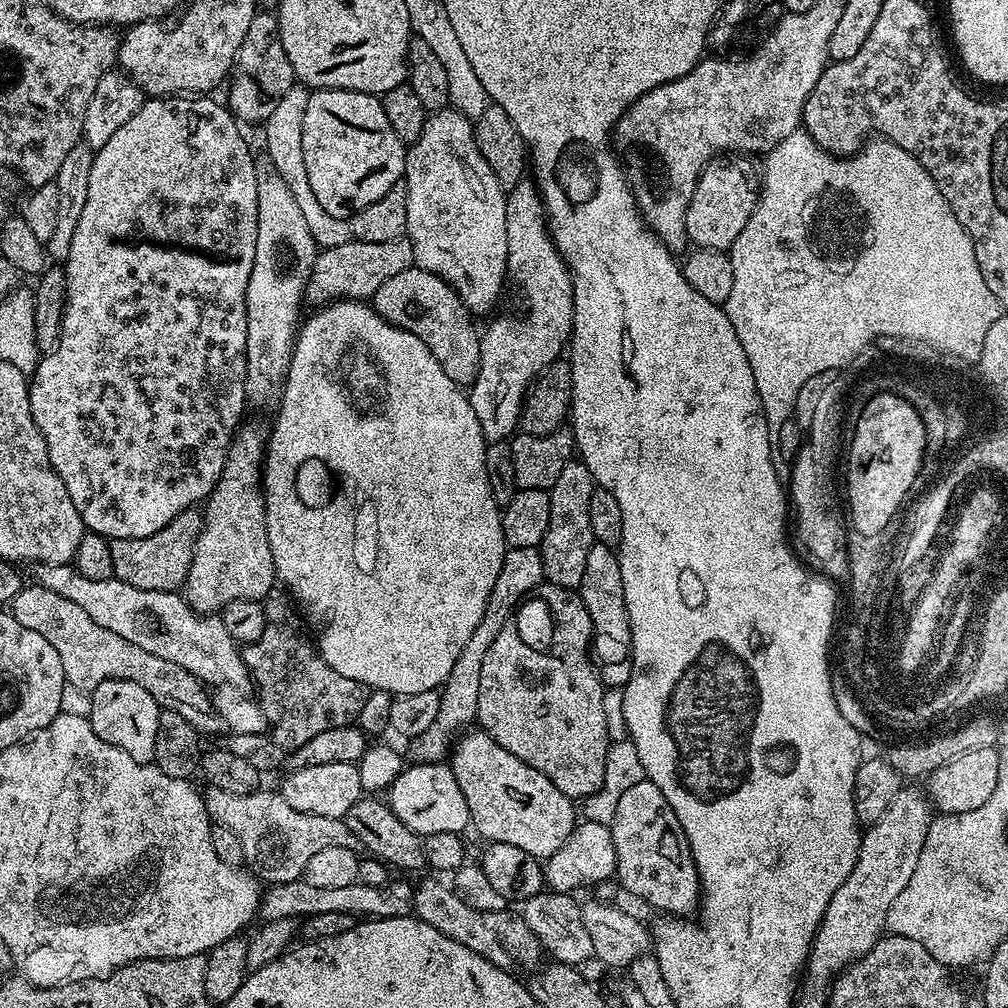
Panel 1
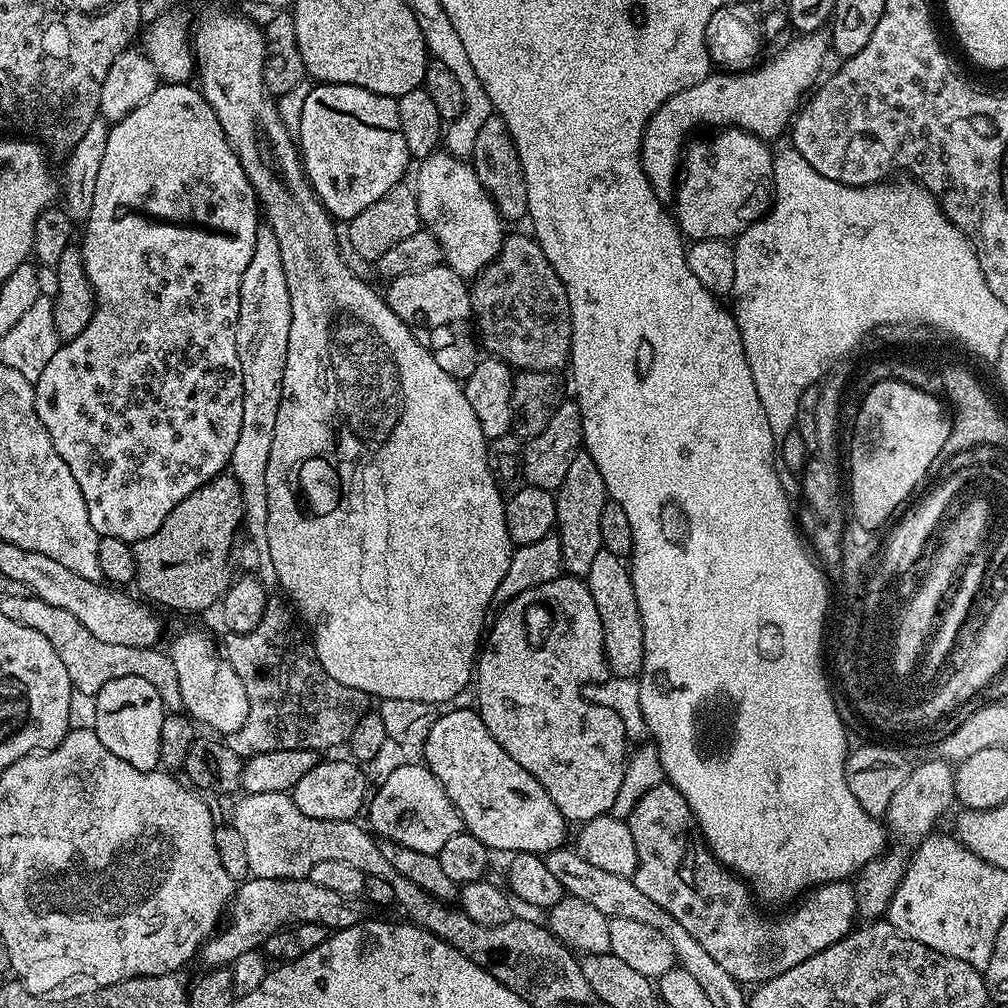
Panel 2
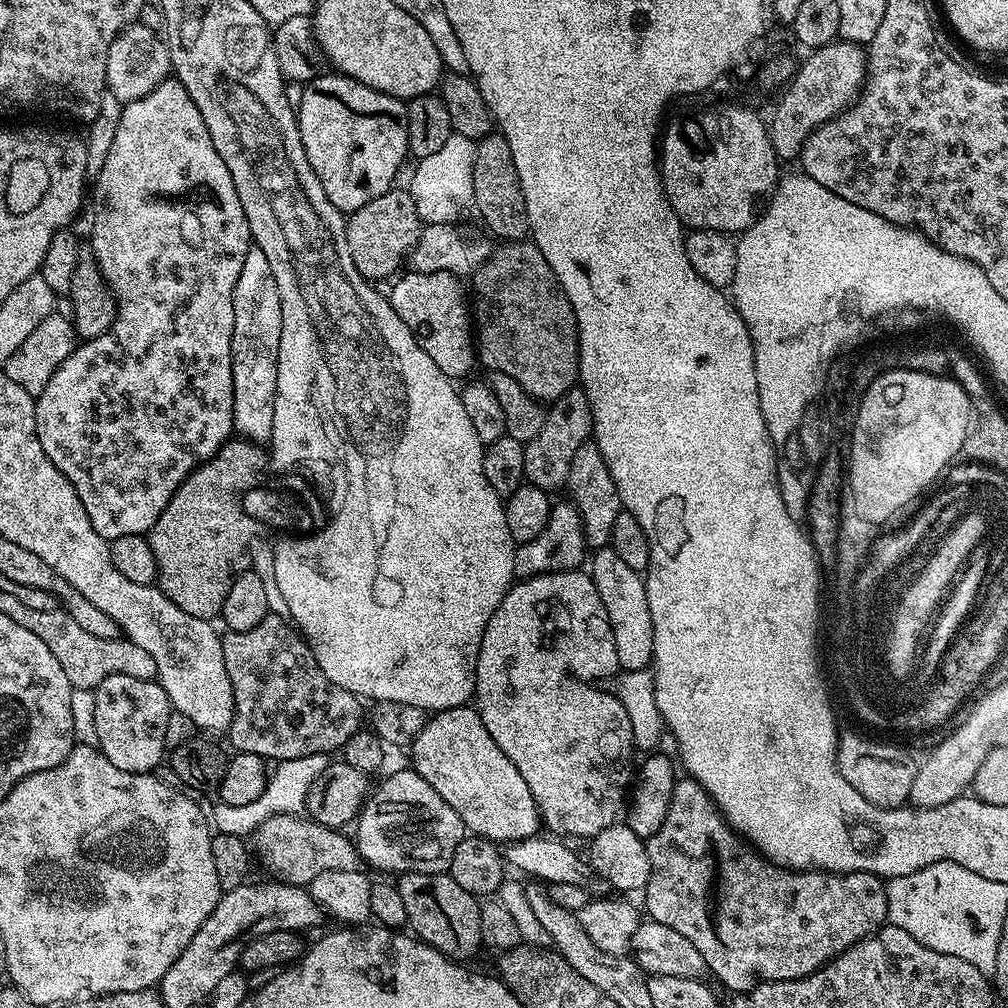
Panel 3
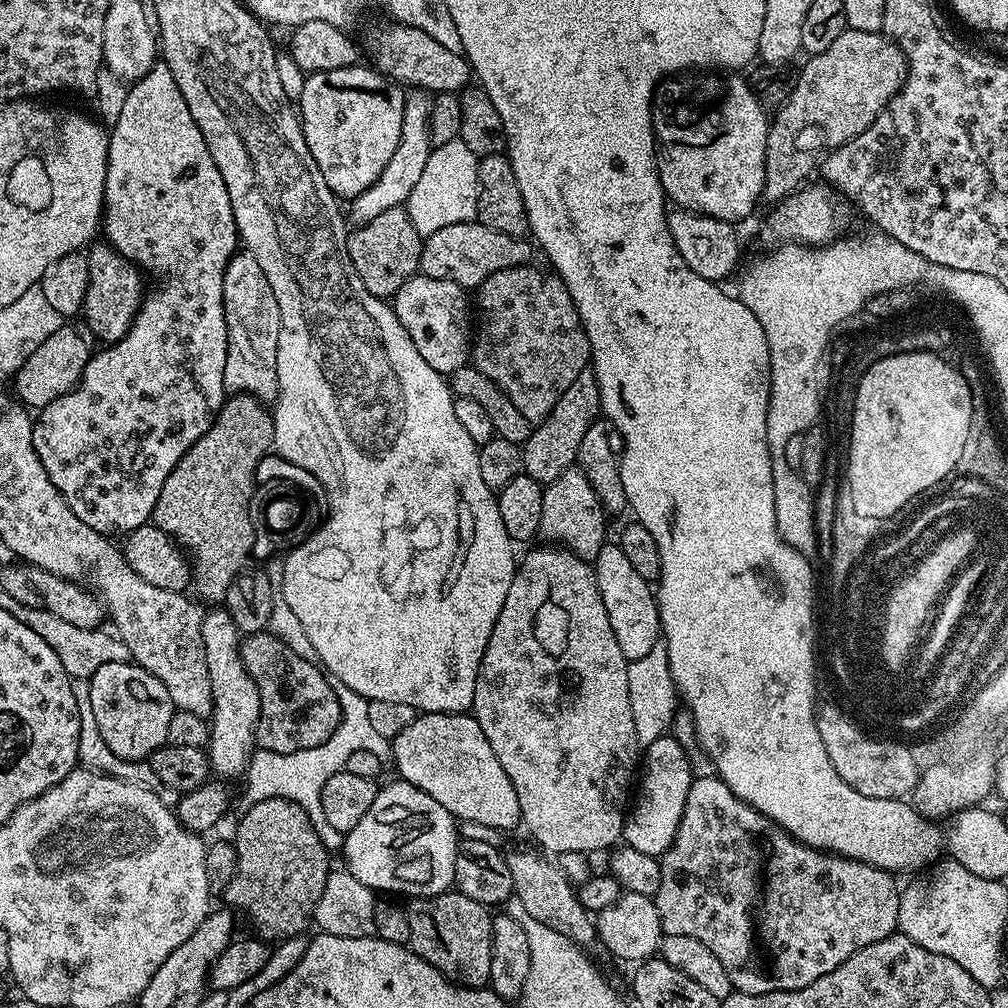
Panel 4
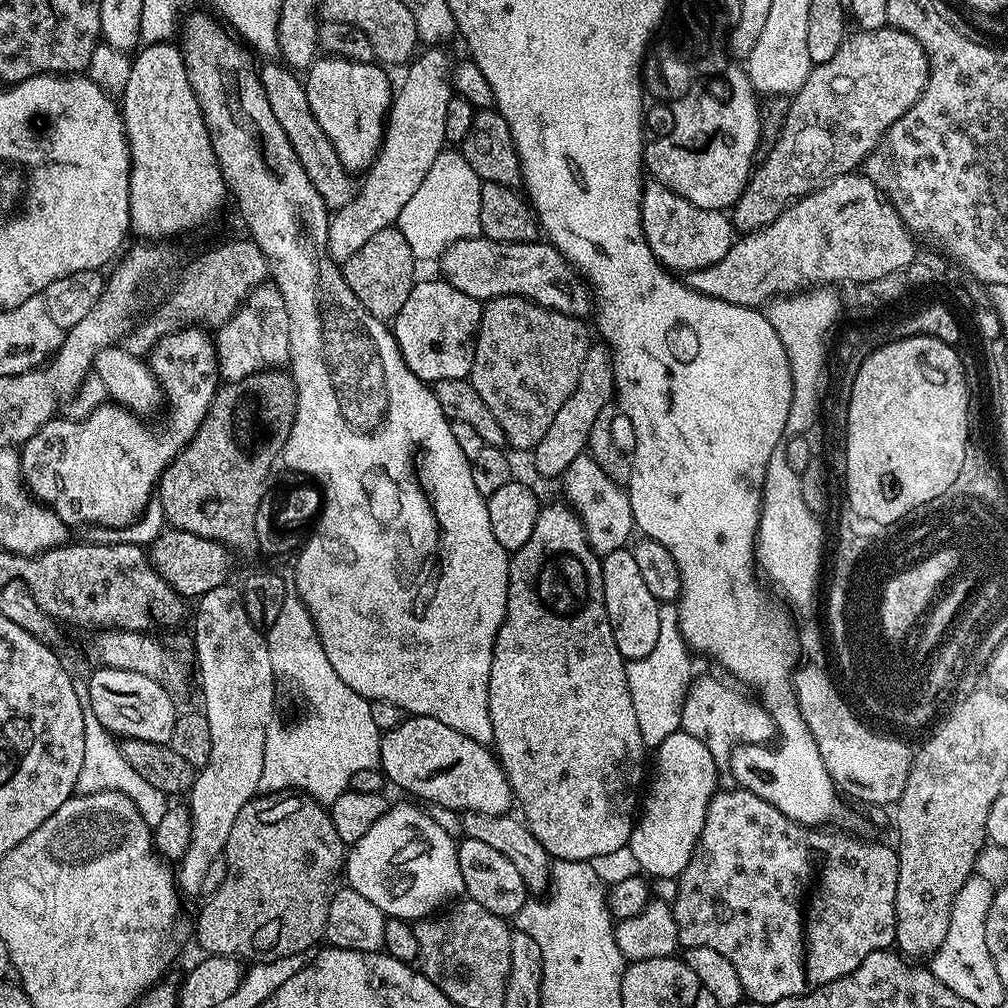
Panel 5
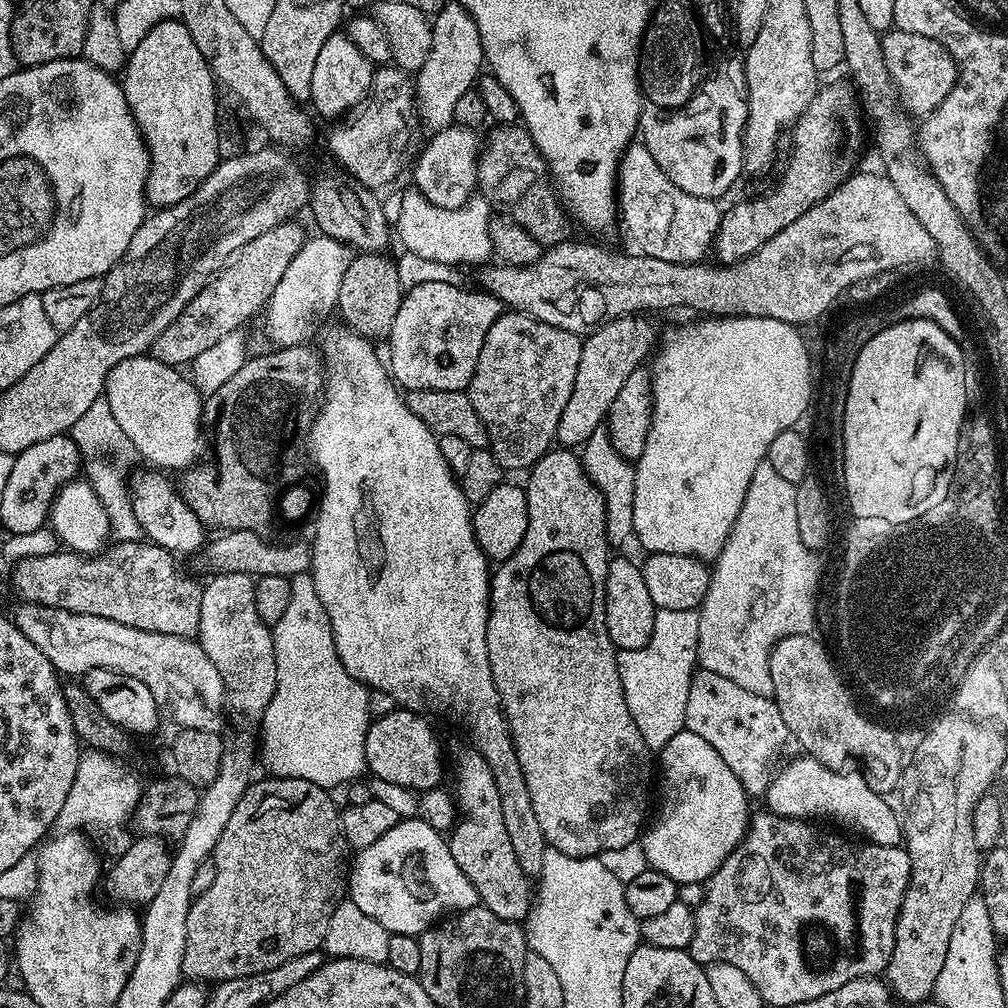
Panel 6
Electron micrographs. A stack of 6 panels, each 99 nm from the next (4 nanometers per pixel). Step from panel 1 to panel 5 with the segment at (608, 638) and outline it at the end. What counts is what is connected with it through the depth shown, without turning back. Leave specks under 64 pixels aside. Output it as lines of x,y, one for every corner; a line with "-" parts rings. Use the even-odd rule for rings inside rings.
627,547
606,554
600,561
600,569
606,614
610,618
618,654
622,654
625,661
646,658
646,654
650,654
650,650
658,646
661,601
656,600
654,594
650,594
642,573
634,563
634,554

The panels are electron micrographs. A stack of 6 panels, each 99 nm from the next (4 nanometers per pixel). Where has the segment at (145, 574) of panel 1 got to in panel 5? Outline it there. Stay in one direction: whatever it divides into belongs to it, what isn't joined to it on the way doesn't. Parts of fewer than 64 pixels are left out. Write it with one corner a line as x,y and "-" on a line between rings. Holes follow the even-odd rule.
287,371
258,372
241,381
230,381
217,387
216,397
210,402
210,410
202,426
198,426
191,442
174,457
160,476
158,500
160,496
160,508
169,520
167,523
202,538
217,540
225,548
237,553
255,549
258,506
270,484
268,475
281,459
286,438
290,438
295,413
296,387

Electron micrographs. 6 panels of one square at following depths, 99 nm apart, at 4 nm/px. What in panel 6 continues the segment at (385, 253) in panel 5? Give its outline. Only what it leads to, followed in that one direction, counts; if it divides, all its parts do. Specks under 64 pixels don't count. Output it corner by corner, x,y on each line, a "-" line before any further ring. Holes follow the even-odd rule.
360,254
350,262
342,286
338,286
336,308
339,319
359,336
373,342
383,341
394,326
398,306
402,302
405,290
399,282
397,261
387,260
384,254

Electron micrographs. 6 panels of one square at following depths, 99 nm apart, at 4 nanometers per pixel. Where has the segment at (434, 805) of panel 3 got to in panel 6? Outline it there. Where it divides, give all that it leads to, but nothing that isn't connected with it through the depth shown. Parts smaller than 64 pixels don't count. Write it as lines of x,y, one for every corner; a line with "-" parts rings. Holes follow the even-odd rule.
419,818
401,819
374,846
355,853
348,873
347,895
366,914
390,934
419,937
441,918
480,904
470,878
458,870
447,839

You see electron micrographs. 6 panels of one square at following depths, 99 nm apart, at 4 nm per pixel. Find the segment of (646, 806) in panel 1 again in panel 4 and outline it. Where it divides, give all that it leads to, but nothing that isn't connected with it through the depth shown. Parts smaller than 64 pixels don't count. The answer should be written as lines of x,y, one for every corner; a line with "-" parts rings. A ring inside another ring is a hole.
715,774
697,775
693,779
674,842
666,849
663,856
659,857
659,861
661,885
654,899
665,936
695,938
697,942
702,942
702,946
710,946
711,952
718,957
718,962
726,966
726,974
730,974
730,982
737,992
755,996
771,992
797,992
802,990
802,986
810,986
810,982
818,982
818,978
830,974
830,970
845,964
850,954
854,954
862,946
882,942
882,938
891,936
897,931
901,889
896,888
897,877
893,873
870,866
866,862
835,856
832,852
819,852
816,848
798,842
785,828
779,828
761,812
742,802
742,798
738,798
734,790
730,790
730,786
726,786
726,782

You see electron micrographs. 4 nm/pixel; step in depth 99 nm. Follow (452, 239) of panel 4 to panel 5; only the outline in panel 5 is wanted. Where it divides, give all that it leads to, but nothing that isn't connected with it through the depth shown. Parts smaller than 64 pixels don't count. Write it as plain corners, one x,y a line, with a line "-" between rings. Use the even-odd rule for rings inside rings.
483,234
471,236
449,246
440,255
438,267
439,275
446,283
481,302
499,296
521,296
533,304
541,304
549,312
581,318
587,317
587,312
589,315
594,308
594,297
588,281
554,245
547,242
511,244
494,242

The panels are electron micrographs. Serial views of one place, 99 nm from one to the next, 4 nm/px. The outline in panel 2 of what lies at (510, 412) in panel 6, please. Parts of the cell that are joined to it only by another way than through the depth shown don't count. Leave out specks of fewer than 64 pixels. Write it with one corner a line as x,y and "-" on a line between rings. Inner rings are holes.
505,235
498,254
471,281
472,315
479,343
489,357
504,361
513,370
555,373
569,363
572,355
572,315
566,298
566,286
554,274
554,266
542,254
531,235

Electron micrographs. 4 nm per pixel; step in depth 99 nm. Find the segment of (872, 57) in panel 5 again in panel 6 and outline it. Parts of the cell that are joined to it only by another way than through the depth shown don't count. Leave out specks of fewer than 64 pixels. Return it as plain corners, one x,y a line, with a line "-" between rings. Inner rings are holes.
889,30
882,36
882,54
886,58
886,70
890,70
896,83
896,92
905,110
916,118
929,116
935,108
954,90
956,85
956,63
952,55
934,38
922,34
910,34
-
851,83
828,84
825,88
823,85
817,91
810,106
806,106
791,129
792,161
785,166
784,177
765,196
740,200
733,208
723,209
714,245
715,259
721,265
737,264
754,254
754,250
766,246
778,230
786,230
790,222
802,218
806,210
825,200
839,184
853,175
852,156
844,145
844,132
848,136
860,132
856,106
858,110
858,96

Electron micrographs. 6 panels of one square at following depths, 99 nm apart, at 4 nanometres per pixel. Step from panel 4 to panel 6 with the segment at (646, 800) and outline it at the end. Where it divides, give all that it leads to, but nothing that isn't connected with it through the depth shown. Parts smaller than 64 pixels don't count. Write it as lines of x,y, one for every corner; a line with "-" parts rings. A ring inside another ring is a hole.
687,730
674,734
674,738
659,749
658,776
664,779
660,813
642,832
648,867
666,874
677,886
704,884
748,832
748,794
718,750
701,735

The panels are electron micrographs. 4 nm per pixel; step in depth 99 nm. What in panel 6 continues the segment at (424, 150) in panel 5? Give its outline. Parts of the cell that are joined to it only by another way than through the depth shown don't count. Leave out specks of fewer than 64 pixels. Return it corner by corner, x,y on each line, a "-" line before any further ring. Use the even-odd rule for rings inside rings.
445,2
435,13
432,20
432,46
430,58
422,62
422,66
414,74
416,114
421,125
432,128
433,133
440,132
443,128
453,127
454,105
462,98
462,94
473,91
474,85
482,75
485,67
482,38
478,34
478,26
474,18
459,2
-
314,234
305,239
302,250
294,254
294,262
286,266
286,274
282,274
278,286
274,286
274,294
270,294
263,313
273,345
289,348
309,339
308,331
311,330
316,316
324,316
336,308
338,286
342,286
342,278
353,258
353,249
332,237

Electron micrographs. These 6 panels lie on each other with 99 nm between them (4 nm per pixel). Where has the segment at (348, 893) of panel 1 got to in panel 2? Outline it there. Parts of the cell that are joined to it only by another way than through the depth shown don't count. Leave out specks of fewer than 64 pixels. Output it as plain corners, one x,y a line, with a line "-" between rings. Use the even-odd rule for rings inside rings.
251,877
244,880
233,891
230,907
227,909
226,919
223,921
222,927
205,940
204,947
200,949
198,956
199,959
205,960
205,965
208,968
231,966
238,958
238,954
246,954
247,952
259,949
263,945
264,940
270,938
280,928
294,924
320,923
328,928
329,931
340,931
360,924
366,918
364,908
366,909
365,903
361,899
357,897
344,897
335,893
334,890
325,890
307,877
302,879
258,879

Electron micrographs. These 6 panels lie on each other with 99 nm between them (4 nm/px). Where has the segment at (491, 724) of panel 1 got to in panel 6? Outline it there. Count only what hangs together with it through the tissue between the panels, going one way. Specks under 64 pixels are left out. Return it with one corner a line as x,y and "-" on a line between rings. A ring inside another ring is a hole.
550,450
537,464
532,465
527,473
526,502
528,503
528,525
526,526
526,538
522,538
522,546
514,550
510,559
503,561
500,568
491,573
492,599
488,601
488,625
486,626
486,650
490,654
490,670
494,674
494,686
498,686
500,704
504,707
504,719
508,721
508,733
512,735
512,745
518,754
518,766
522,766
522,778
526,778
526,790
530,790
530,802
534,805
534,815
538,818
538,826
542,826
542,834
547,840
549,848
557,848
562,854
571,856
594,856
599,857
600,852
606,850
620,850
624,846
630,846
641,839
642,829
645,827
644,815
648,812
648,787
654,780
654,760
650,757
650,749
642,738
642,730
638,730
638,722
634,722
634,714
630,714
630,706
626,706
626,694
622,690
622,678
618,674
618,662
616,661
617,648
610,638
606,626
606,574
608,573
608,561
610,559
610,545
608,543
608,531
606,530
606,506
598,486
586,474
581,457
572,450

